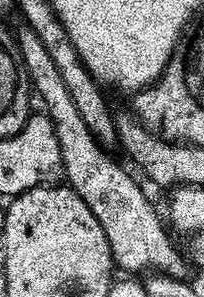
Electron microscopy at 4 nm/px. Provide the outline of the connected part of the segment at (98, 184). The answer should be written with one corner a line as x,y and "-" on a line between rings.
27,24
21,26
22,30
17,30
16,40
18,42
18,52
22,58
22,65
26,69
26,76
30,78
30,83
33,89
33,92
36,94
37,100
38,97
42,100
41,108
44,110
46,116
52,119
54,124
54,130
56,131
56,137
60,143
60,151
62,152
62,172
64,174
64,181
69,188
73,189
76,195
80,195
80,199
84,199
84,203
88,203
88,211
92,211
92,215
96,215
96,223
100,223
100,227
104,227
104,239
108,239
108,247
110,248
110,254
114,257
115,266
119,270
127,269
127,274
138,275
134,273
142,273
141,275
151,275
151,274
166,274
172,277
185,278
186,274
186,265
187,262
184,260
182,262
182,257
178,254
177,249
174,247
173,243
170,242
170,237
166,234
166,229
168,230
167,222
164,220
163,214
162,217
160,214
154,210
154,205
152,202
146,198
146,193
141,189
140,186
134,182
134,177
126,169
121,169
112,158
109,157
107,150
103,146
99,145
97,141
94,140
92,131
88,131
88,127
84,124
84,119
80,119
80,111
76,111
76,103
72,103
72,95
68,95
68,86
64,83
64,79
60,76
60,71
56,67
56,63
52,63
51,57
48,55
48,50
45,49
44,43
40,43
40,39
36,35
36,31
32,31
32,27

